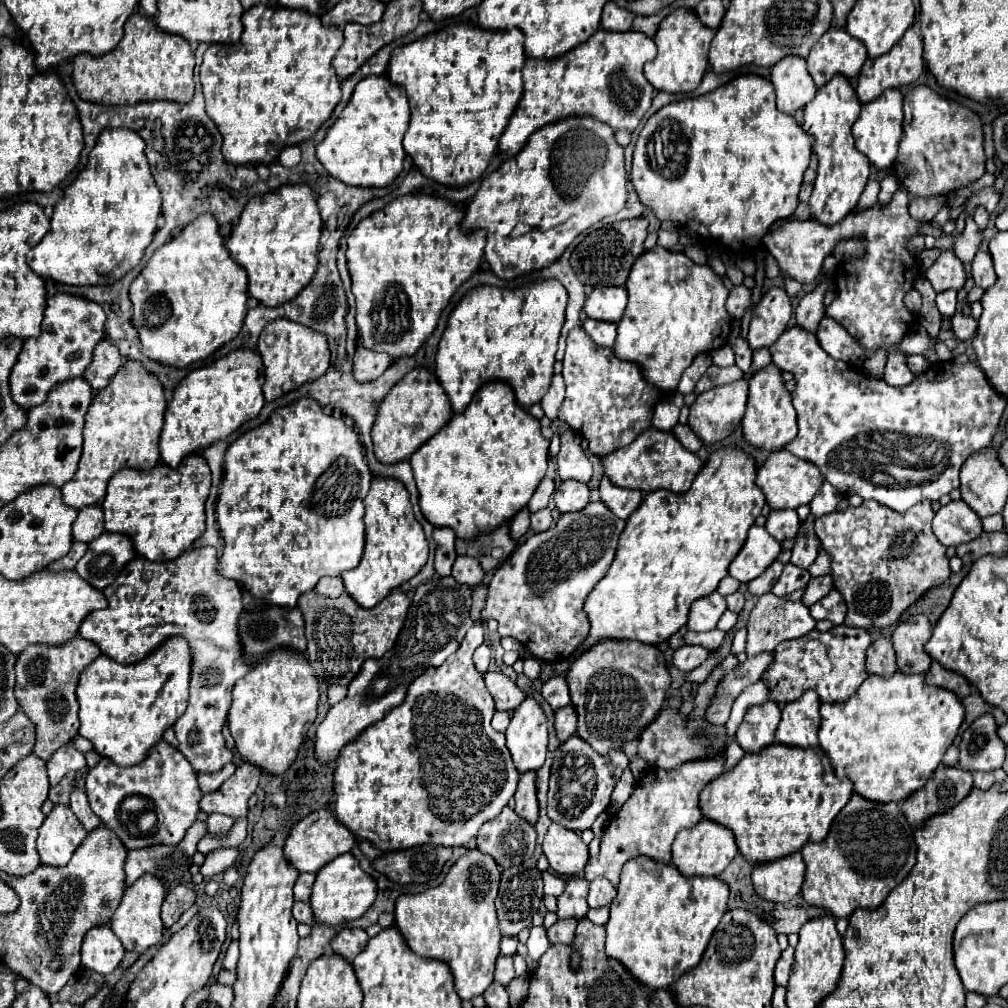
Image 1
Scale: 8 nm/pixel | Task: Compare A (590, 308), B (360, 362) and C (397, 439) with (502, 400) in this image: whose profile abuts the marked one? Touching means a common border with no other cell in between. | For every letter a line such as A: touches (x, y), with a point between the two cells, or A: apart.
A: apart
B: apart
C: touches (431, 436)

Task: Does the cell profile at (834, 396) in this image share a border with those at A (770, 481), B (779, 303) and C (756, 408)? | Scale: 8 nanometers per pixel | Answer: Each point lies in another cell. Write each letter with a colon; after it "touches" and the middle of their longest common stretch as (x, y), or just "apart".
A: touches (805, 460)
B: touches (778, 337)
C: touches (795, 419)

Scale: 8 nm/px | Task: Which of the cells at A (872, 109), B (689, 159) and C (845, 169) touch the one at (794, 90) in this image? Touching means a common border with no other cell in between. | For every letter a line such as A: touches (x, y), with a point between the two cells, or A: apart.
A: apart
B: touches (775, 99)
C: touches (811, 98)

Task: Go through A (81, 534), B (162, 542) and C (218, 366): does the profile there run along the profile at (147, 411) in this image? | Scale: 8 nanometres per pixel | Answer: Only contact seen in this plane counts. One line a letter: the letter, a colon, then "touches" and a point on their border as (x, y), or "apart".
A: touches (88, 505)
B: touches (123, 468)
C: touches (161, 432)

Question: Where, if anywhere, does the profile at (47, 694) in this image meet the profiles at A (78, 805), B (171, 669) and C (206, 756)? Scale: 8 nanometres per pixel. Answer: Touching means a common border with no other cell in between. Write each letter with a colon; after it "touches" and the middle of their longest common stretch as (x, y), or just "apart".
A: apart
B: touches (76, 695)
C: touches (90, 640)

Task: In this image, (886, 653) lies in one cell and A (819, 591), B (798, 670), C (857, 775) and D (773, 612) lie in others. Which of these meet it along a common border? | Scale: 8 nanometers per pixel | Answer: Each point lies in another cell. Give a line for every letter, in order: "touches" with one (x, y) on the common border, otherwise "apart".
A: apart
B: touches (865, 658)
C: touches (883, 676)
D: apart

